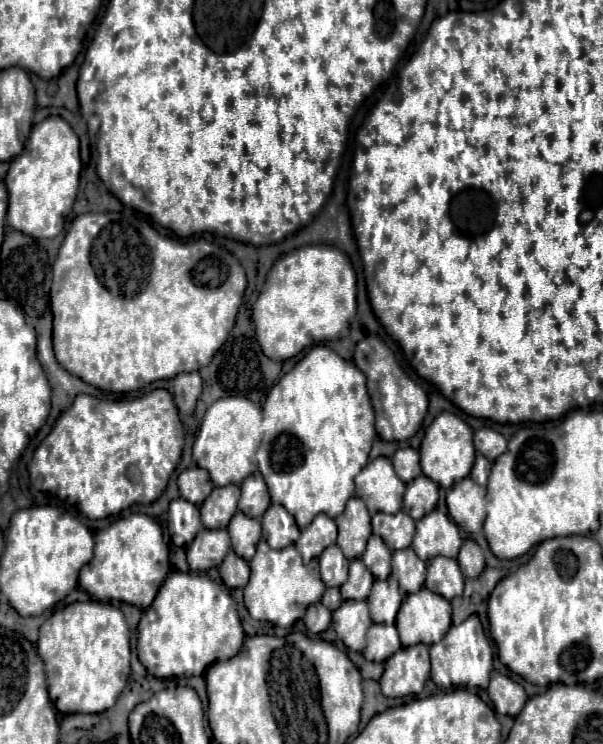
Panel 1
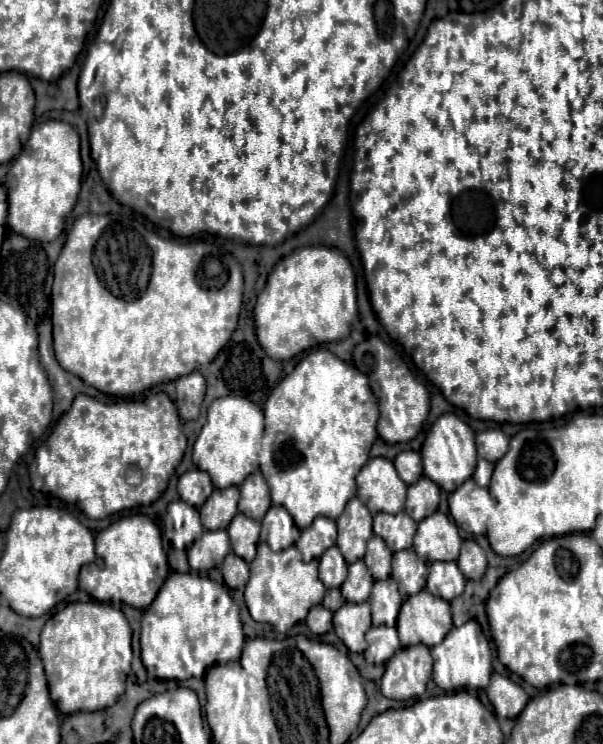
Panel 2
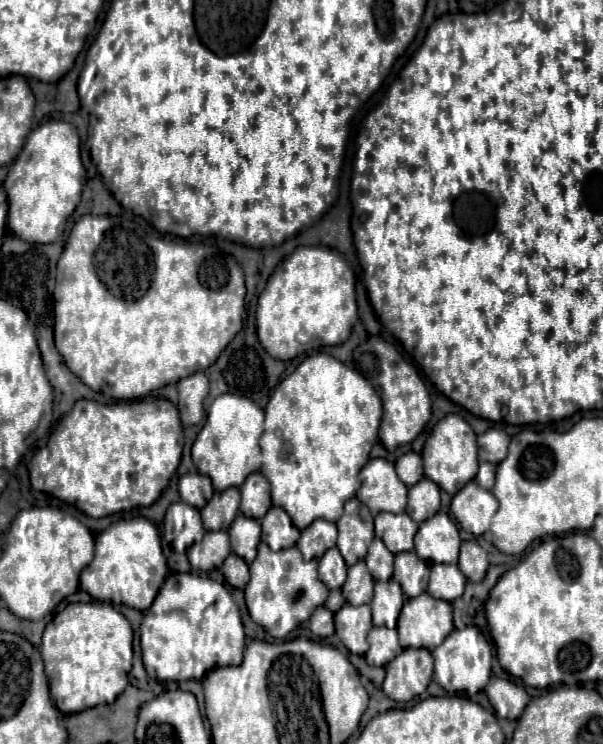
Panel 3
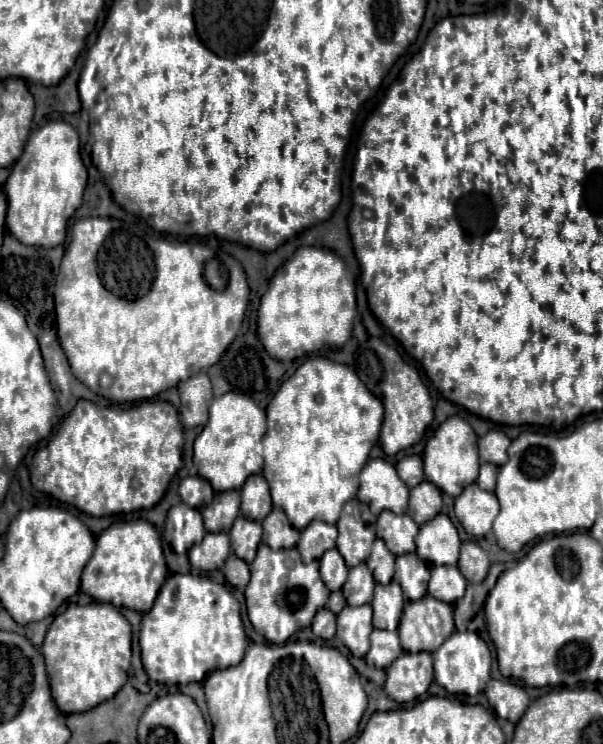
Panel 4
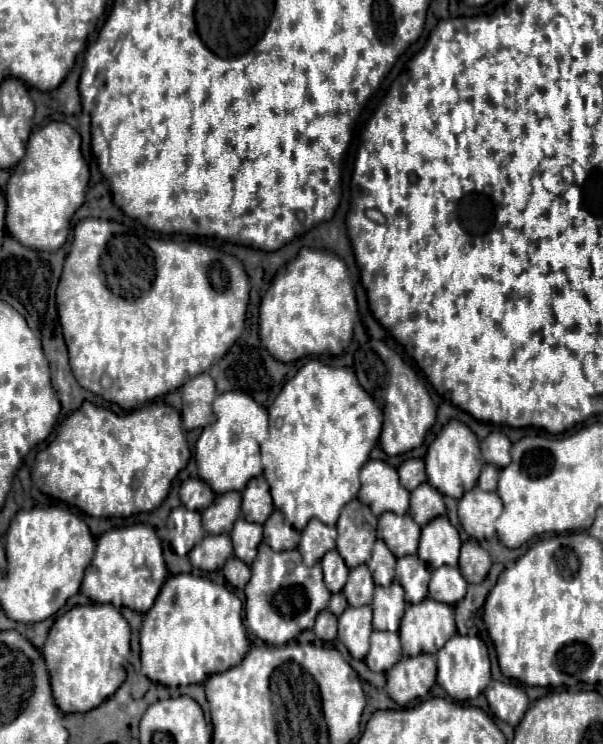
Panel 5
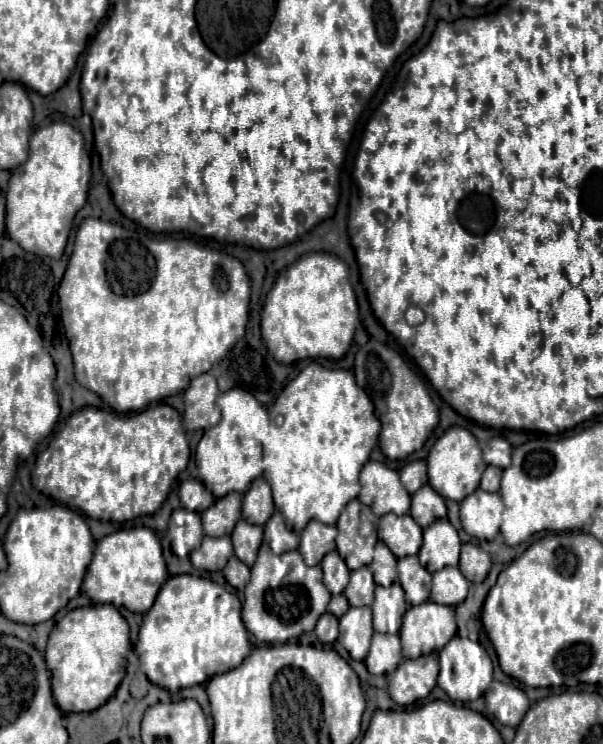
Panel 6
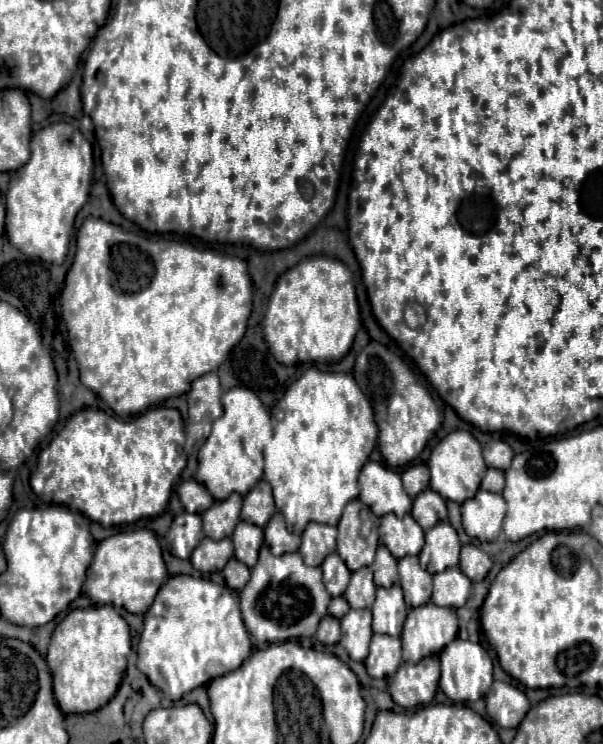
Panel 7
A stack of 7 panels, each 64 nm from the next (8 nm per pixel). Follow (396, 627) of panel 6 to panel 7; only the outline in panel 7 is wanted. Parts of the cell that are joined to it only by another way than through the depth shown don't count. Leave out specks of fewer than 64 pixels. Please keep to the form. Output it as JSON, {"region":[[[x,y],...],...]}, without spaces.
{"region":[[[394,584],[392,588],[378,588],[376,602],[372,606],[372,630],[376,634],[400,636],[404,620],[408,614],[408,606],[404,604],[402,588]]]}

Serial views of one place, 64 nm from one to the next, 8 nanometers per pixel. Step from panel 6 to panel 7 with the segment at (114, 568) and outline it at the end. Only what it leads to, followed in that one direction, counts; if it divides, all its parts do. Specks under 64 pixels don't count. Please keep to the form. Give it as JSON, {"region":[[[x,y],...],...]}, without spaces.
{"region":[[[150,530],[120,532],[97,544],[94,560],[88,568],[88,576],[84,582],[84,592],[96,604],[110,604],[114,608],[126,608],[132,614],[144,614],[167,577],[162,550],[154,532]]]}

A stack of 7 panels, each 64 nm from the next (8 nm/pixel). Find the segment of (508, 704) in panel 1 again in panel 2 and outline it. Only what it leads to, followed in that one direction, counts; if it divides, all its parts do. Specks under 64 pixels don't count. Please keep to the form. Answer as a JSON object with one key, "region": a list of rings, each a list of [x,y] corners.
{"region":[[[492,674],[486,694],[494,706],[494,712],[504,718],[516,718],[530,700],[522,686],[514,684],[510,678],[504,678],[500,674]]]}

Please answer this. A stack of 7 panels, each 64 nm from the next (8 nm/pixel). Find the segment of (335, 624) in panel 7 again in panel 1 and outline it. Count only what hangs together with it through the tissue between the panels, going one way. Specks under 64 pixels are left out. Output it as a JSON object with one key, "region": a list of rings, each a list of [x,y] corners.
{"region":[[[316,602],[316,604],[308,606],[308,612],[304,616],[304,624],[306,624],[308,632],[320,634],[328,628],[330,618],[332,618],[332,612],[328,612],[328,608],[324,608],[320,602]]]}

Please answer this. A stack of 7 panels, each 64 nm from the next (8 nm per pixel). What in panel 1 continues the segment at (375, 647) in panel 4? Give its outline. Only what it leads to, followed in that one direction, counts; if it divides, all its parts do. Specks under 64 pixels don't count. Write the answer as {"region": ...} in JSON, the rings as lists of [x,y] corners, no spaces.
{"region":[[[372,624],[368,630],[368,646],[362,654],[366,660],[384,662],[384,660],[388,660],[388,656],[392,656],[400,648],[402,648],[402,644],[398,640],[398,632],[394,626]]]}

